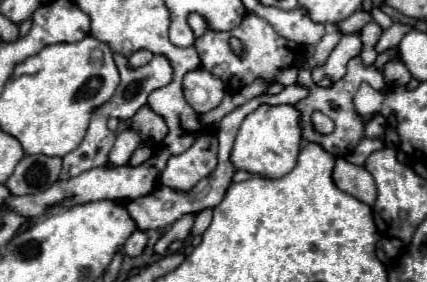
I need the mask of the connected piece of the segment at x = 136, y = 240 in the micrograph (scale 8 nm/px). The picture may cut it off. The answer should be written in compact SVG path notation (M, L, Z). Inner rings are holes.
M136 230L136 232L126 240L126 244L124 244L124 254L128 254L128 256L140 256L144 248L146 248L146 234L140 232L140 230Z

